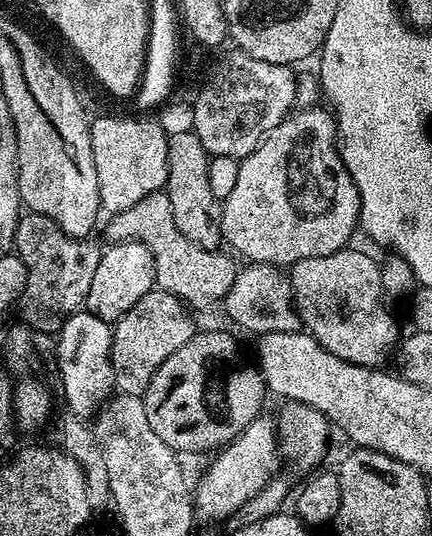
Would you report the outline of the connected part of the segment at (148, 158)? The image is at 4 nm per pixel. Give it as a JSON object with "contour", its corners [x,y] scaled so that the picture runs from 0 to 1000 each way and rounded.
{"contour":[[[229,216],[208,226],[215,310],[225,317],[225,354],[236,394],[264,399],[299,392],[345,362],[370,356],[387,341],[387,257],[366,222],[301,224],[294,216]]]}

